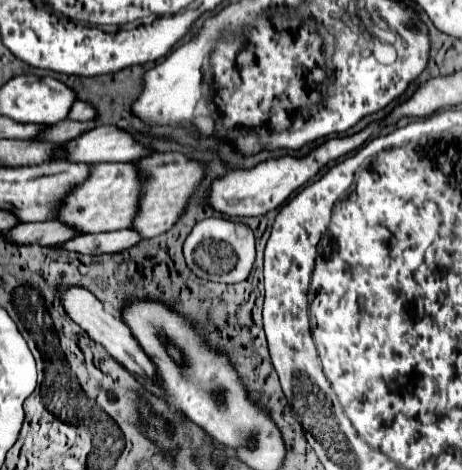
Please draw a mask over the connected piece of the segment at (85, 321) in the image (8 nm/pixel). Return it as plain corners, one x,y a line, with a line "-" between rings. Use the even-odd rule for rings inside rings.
70,285
66,289
60,291
60,301
62,301
62,307
66,311
66,315
76,323
80,325
88,335
90,339
94,339
96,343
100,343
116,361
120,361
128,371
136,371
138,375
144,375
148,379
152,379
156,375
156,367
152,361
148,361
148,355
144,355
144,351
140,349
140,345
136,343
136,339
132,339
132,333
130,329
120,323
118,317
110,315
104,305
84,287
78,287
78,285

